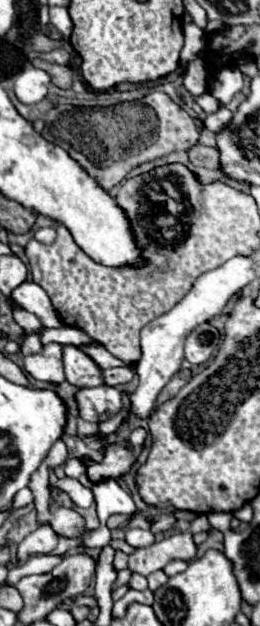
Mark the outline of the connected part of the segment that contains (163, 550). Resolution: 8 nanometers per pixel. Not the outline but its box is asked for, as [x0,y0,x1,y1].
[130,516,206,576]

